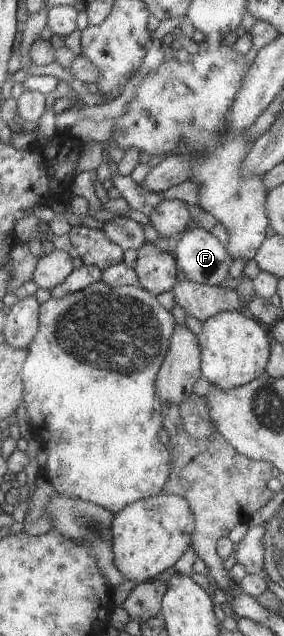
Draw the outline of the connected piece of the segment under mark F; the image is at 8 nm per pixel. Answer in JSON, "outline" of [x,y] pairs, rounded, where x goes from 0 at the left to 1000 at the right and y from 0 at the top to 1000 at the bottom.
{"outline":[[[697,354],[648,363],[606,401],[662,440],[736,450],[785,448],[820,412],[792,385]]]}

